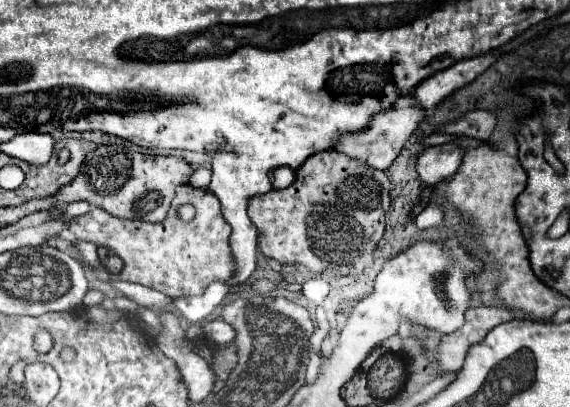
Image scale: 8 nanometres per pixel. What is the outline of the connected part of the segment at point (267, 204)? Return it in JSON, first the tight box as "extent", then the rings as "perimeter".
{"extent":[247,150,389,274],"perimeter":[[[327,150],[307,158],[289,188],[251,198],[247,214],[259,230],[259,248],[265,256],[285,266],[303,266],[313,274],[363,272],[373,264],[373,250],[385,232],[389,192],[385,172]]]}

